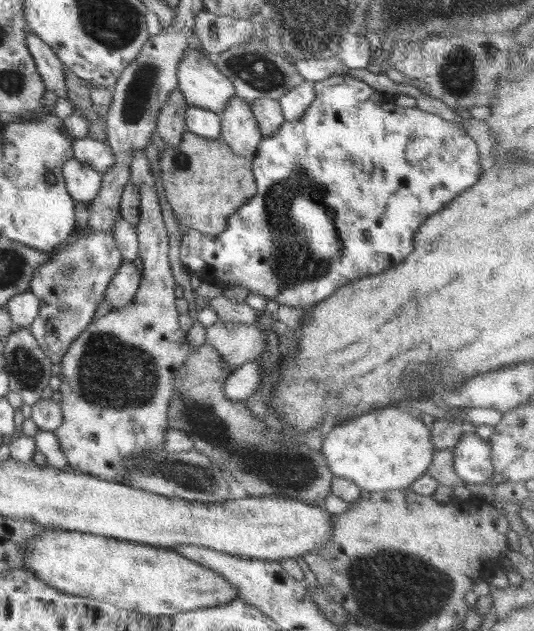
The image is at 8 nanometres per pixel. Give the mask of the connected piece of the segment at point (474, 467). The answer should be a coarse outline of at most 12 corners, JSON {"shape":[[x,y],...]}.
{"shape":[[464,433],[451,450],[464,484],[495,475],[491,445]]}

